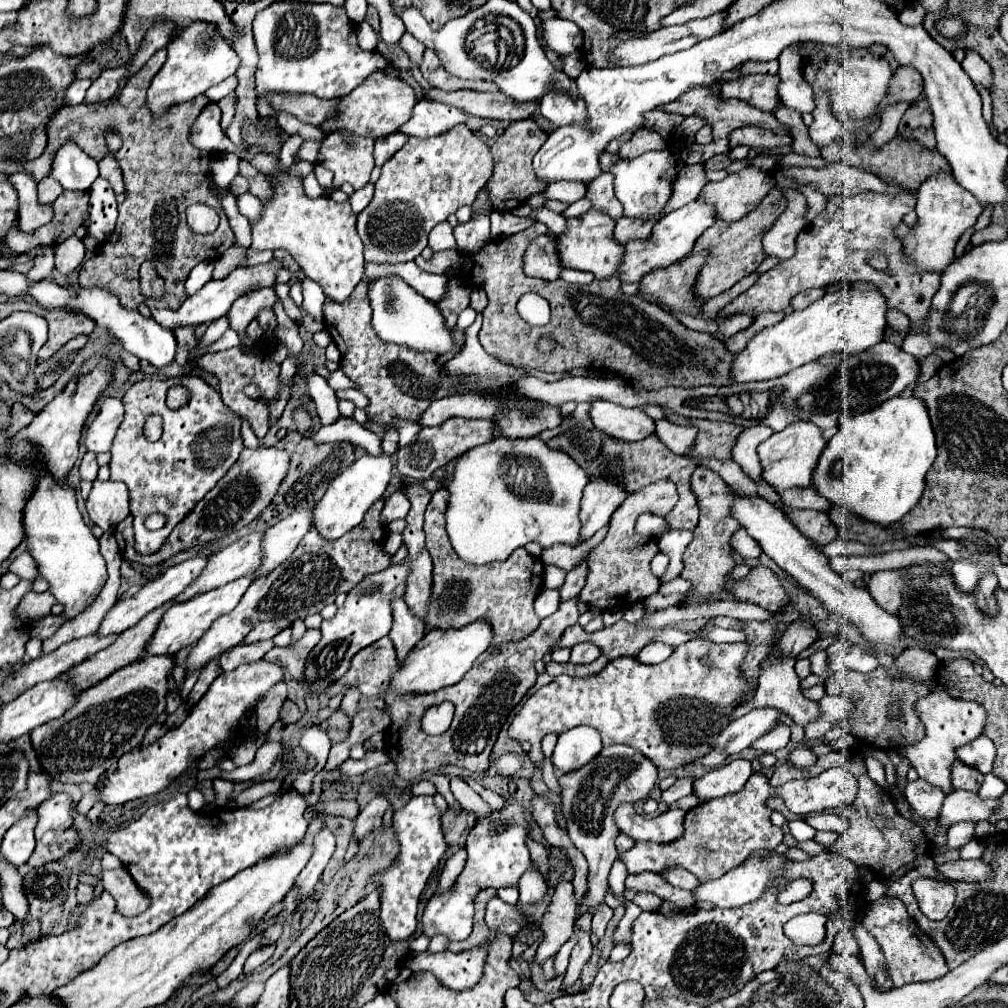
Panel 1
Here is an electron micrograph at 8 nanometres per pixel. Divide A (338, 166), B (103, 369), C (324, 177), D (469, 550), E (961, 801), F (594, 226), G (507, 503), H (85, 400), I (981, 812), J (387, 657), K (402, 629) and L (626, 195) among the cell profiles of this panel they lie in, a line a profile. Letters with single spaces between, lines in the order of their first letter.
A
B H
C
D G
E I
F
J
K
L

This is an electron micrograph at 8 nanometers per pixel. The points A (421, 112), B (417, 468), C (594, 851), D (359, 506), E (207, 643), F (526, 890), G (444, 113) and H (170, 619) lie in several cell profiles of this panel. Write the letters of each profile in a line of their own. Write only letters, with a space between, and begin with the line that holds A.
A G
B
C
D
E
F
H

